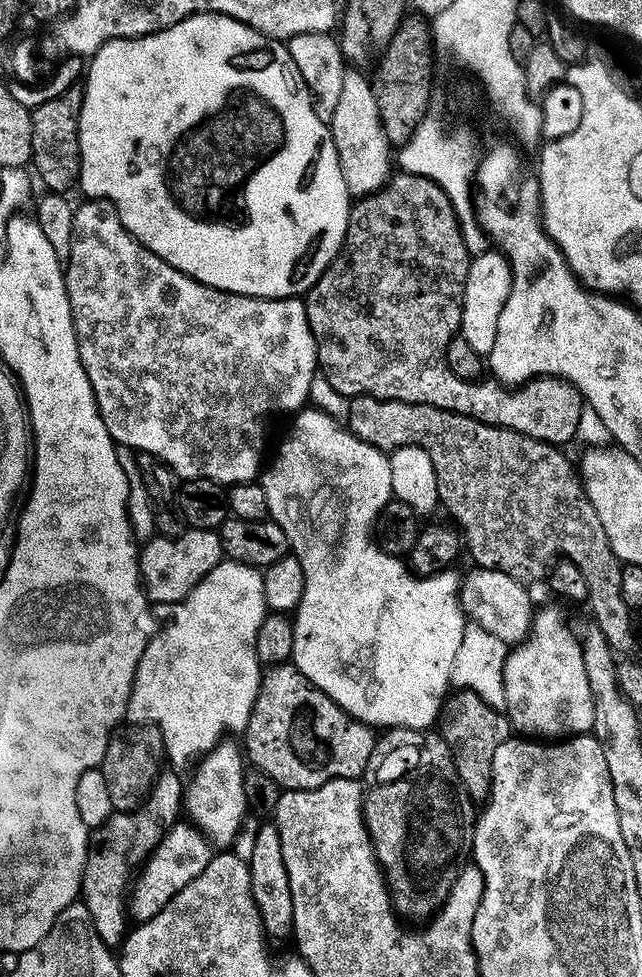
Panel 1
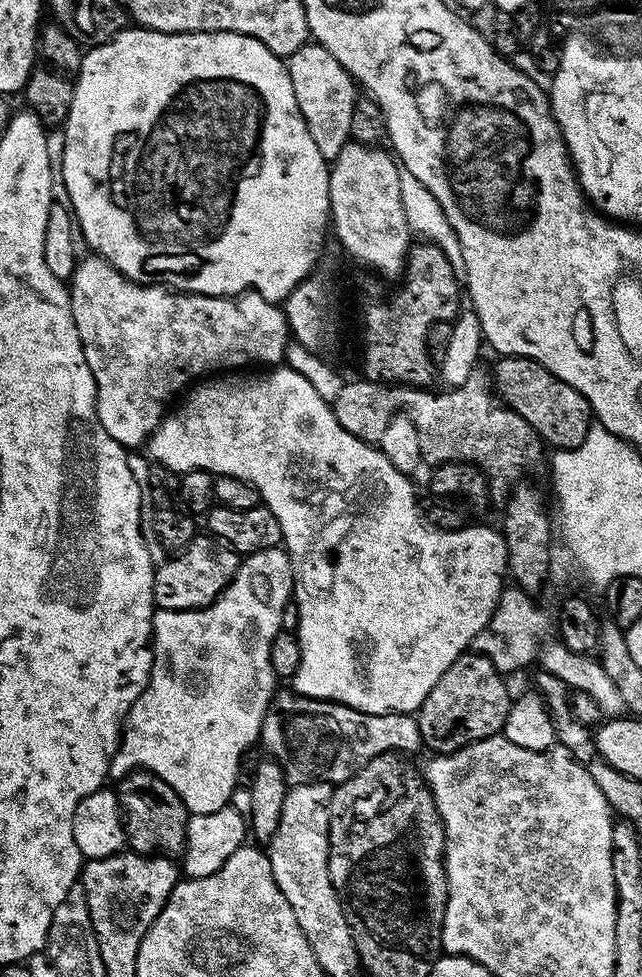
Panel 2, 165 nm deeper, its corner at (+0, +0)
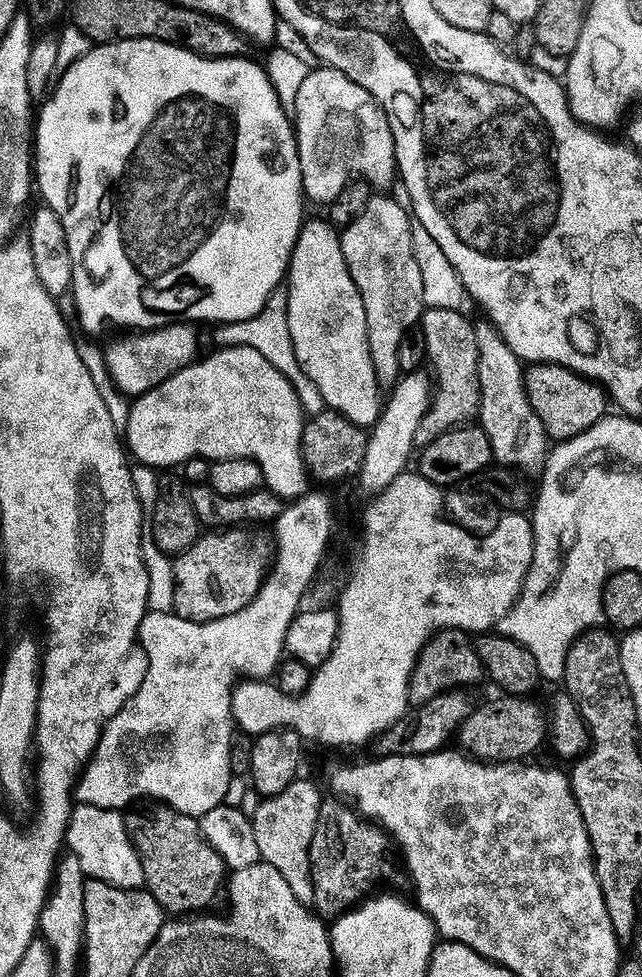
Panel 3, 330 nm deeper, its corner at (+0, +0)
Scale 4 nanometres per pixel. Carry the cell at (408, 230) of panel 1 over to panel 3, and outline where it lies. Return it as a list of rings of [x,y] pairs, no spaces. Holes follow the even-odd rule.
[[[529,363],[524,370],[524,389],[530,398],[530,406],[534,406],[534,414],[538,414],[549,437],[556,442],[582,434],[601,420],[610,408],[608,394],[602,385],[557,364]]]

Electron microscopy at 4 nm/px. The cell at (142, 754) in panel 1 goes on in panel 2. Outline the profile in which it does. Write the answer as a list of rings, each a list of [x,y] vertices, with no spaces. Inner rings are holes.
[[[133,770],[119,777],[120,788],[115,789],[124,817],[124,838],[133,852],[145,854],[180,854],[184,851],[189,811],[178,794],[153,772]]]

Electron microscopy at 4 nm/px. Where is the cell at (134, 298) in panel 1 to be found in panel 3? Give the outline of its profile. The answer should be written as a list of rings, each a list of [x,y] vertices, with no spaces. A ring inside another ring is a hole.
[[[188,322],[168,324],[165,328],[140,330],[135,334],[125,335],[128,336],[125,340],[116,340],[112,345],[107,345],[103,349],[105,364],[117,390],[128,398],[141,396],[173,376],[180,368],[192,363],[198,356],[195,331],[197,329]]]

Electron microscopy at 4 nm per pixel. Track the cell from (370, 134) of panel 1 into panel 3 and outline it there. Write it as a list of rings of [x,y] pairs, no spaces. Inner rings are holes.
[[[372,194],[362,214],[354,218],[340,232],[342,258],[346,258],[350,278],[354,278],[354,286],[358,286],[362,294],[362,306],[366,306],[366,330],[368,331],[370,358],[374,362],[374,374],[376,381],[384,390],[395,388],[397,380],[401,379],[402,373],[398,366],[398,346],[405,336],[417,327],[420,315],[426,307],[422,298],[422,273],[418,270],[418,262],[414,258],[414,246],[412,245],[414,224],[410,219],[409,209],[403,203],[401,204],[396,200],[391,200],[388,196]]]

